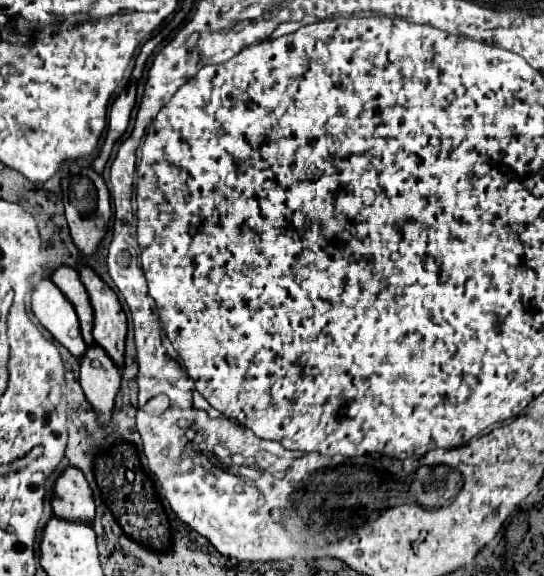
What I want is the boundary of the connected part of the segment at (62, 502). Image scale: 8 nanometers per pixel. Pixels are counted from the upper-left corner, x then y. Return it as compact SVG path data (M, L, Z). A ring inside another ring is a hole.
M67 466L63 474L55 480L53 486L53 512L65 520L93 520L95 504L93 492L83 476L83 472L75 466Z

